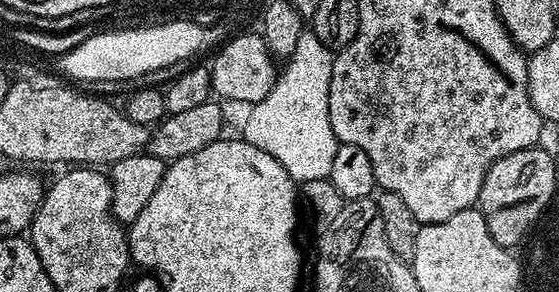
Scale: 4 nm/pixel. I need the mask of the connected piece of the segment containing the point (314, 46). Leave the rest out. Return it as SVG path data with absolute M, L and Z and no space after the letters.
M311 28L302 29L294 52L286 61L286 68L278 75L271 92L262 101L253 105L253 114L247 122L247 143L261 148L268 155L283 164L285 171L297 182L326 178L330 174L332 161L339 145L331 128L330 120L330 82L334 68L334 51L323 44Z

